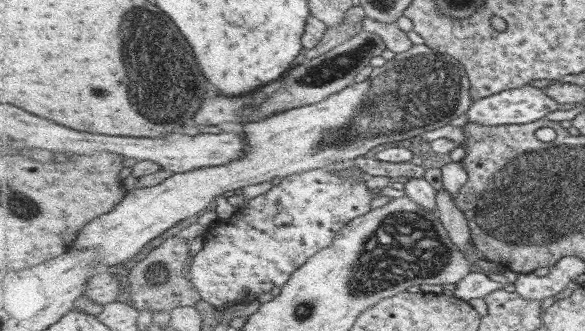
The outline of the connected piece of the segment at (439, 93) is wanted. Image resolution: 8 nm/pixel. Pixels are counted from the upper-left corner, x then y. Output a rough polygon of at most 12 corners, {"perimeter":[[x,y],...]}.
{"perimeter":[[425,43],[320,103],[245,122],[247,152],[130,190],[71,249],[102,270],[226,191],[356,160],[466,114]]}

